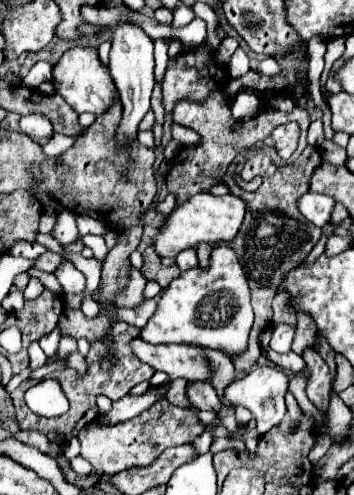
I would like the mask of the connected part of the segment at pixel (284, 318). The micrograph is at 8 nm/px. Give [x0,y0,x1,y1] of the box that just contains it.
[272,291,297,327]

